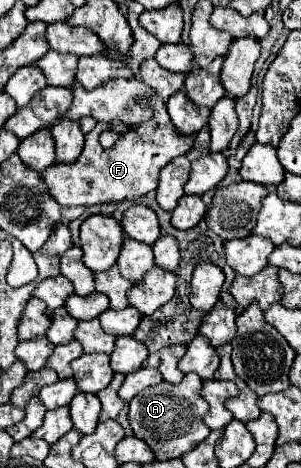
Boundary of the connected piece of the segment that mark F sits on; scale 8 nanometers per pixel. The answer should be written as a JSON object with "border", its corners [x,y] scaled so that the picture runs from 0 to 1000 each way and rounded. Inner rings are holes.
{"border":[[[522,199],[462,207],[455,216],[468,224],[502,229],[508,250],[495,259],[422,267],[415,280],[389,280],[395,297],[362,318],[342,318],[329,310],[329,288],[342,280],[382,280],[382,276],[369,263],[322,263],[316,276],[289,284],[282,318],[249,348],[229,348],[229,353],[176,348],[169,357],[156,357],[156,365],[130,370],[130,378],[143,378],[156,395],[156,408],[169,412],[169,421],[183,421],[196,438],[249,442],[249,438],[329,438],[329,434],[415,434],[415,429],[462,425],[495,408],[522,404],[528,365],[568,340],[635,318],[648,288],[601,293],[601,284],[581,284],[581,271],[568,267],[548,220]]]}

